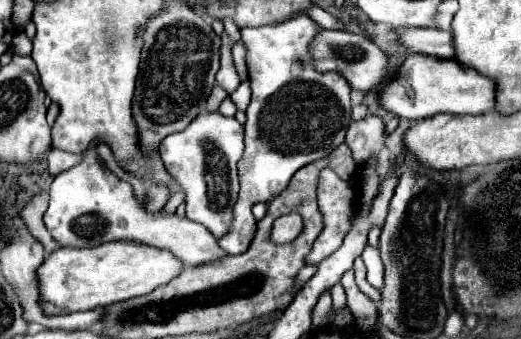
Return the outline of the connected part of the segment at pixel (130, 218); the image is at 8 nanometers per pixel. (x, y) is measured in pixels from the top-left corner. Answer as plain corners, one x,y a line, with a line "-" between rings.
98,140
88,146
82,162
58,174
50,186
50,204
44,214
44,224
60,246
86,248
114,240
134,240
154,244
156,248
170,248
188,266
198,266
202,262
226,256
226,252
218,248
216,238
202,224
192,222
186,216
178,216
176,212
148,212
146,204
134,196
132,186
118,180
116,174
104,168
104,164
98,160
96,146

